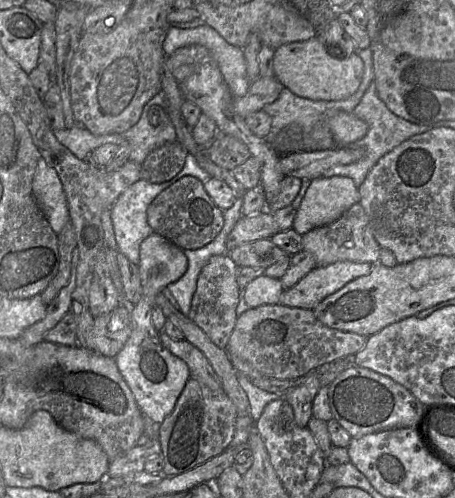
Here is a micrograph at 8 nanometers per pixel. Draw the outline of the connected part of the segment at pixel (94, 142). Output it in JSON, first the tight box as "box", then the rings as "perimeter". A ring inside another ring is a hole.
{"box":[53,125,129,161],"perimeter":[[[82,125],[53,130],[56,139],[69,149],[78,159],[89,161],[92,152],[101,145],[111,143],[121,145],[129,142],[122,134],[94,135]]]}

